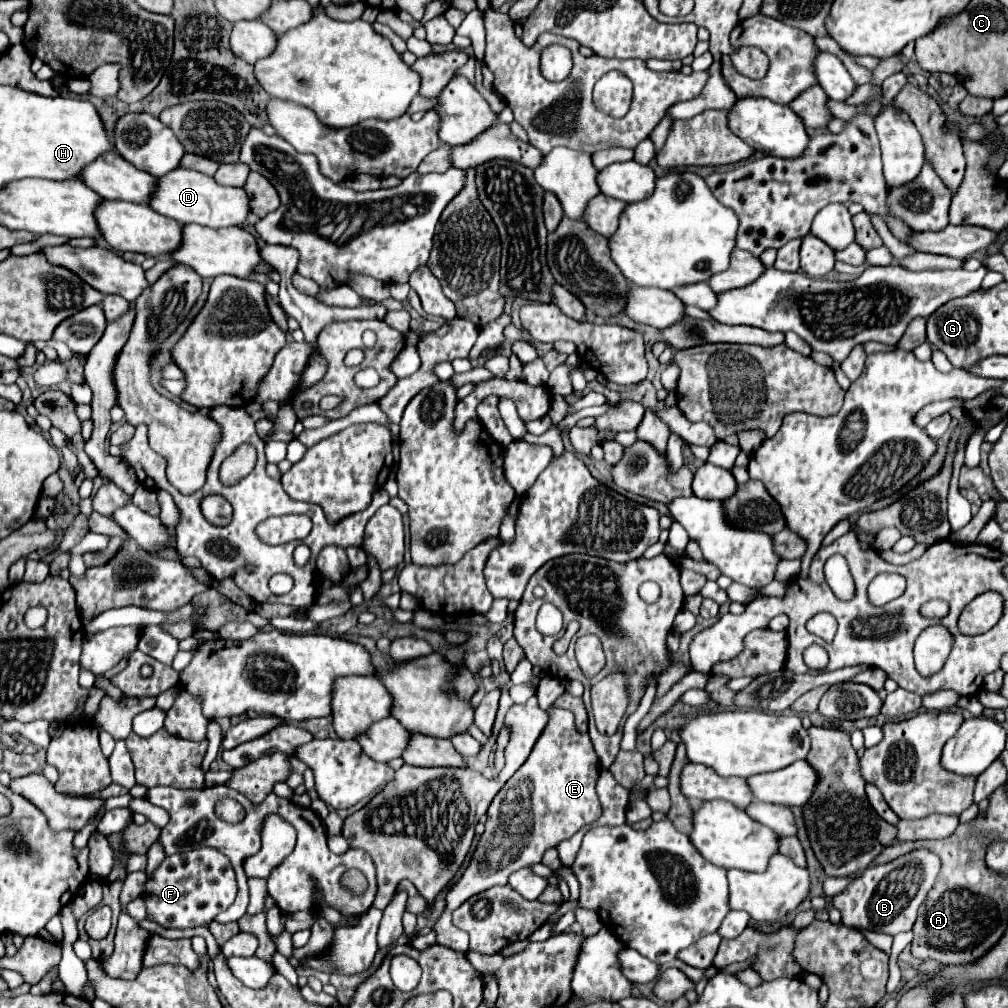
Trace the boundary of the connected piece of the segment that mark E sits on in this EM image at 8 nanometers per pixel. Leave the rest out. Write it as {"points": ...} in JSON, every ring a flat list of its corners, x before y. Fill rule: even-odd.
{"points":[[556,708,548,712,550,722,546,724,546,732,542,732,542,736,538,738,538,744,534,746,532,754,528,756,528,760,516,770,516,774,500,788,500,792,494,796,492,804,488,806,488,820,486,820,486,830,478,840,478,846,472,854,472,860,468,864,468,868,464,870,464,874,460,876,460,880,456,884,450,886,450,890,446,892,446,910,442,912,442,916,436,920,434,924,434,932,436,932,436,942,442,946,450,946,456,950,466,950,468,948,468,936,466,932,458,930,452,924,452,912,462,906,470,896,476,896,492,886,498,884,506,884,508,876,520,868,526,866,534,866,542,860,544,852,548,848,558,846,562,840,572,838,582,826,592,824,598,820,598,816,602,814,600,804,598,804,598,796,596,796,596,780,600,774,600,760,592,748,590,736,582,734,576,730,574,724,574,716,568,710],[526,784,530,784,530,812,532,812,532,824,528,824,528,806,526,806]]}

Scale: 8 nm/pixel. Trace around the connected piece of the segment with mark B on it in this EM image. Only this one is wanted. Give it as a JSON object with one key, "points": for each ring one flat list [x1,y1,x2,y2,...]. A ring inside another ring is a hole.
{"points":[[918,848,900,858,894,858,892,862,880,866,868,866,862,872,862,876,852,878,840,894,832,896,830,904,840,910,844,926,896,936,900,932,912,930,914,920,918,916,918,906,934,886,938,870,940,870,940,858,930,850],[900,868,902,868,902,882,894,878,894,872,898,872]]}

